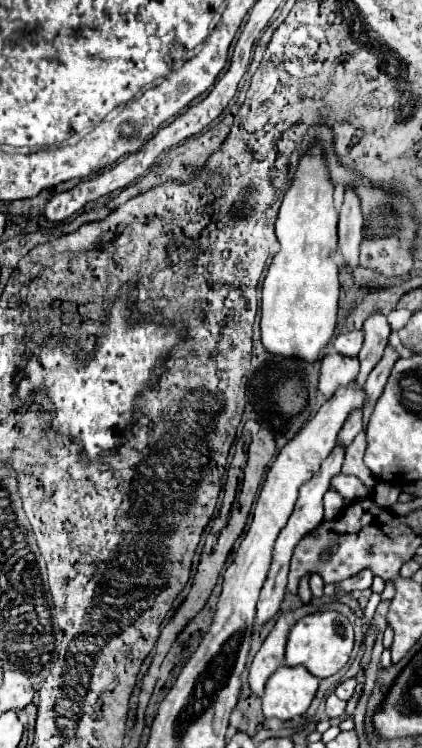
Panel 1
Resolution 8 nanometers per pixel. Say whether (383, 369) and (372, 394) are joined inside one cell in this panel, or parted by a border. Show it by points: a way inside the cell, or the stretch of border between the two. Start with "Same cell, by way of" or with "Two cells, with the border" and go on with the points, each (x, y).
Same cell, by way of (376, 371), (372, 384)

